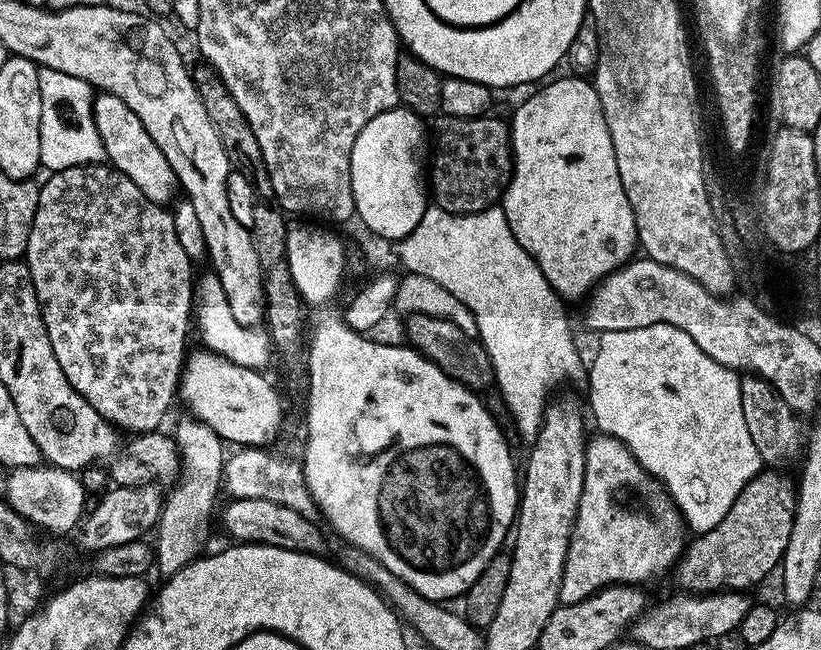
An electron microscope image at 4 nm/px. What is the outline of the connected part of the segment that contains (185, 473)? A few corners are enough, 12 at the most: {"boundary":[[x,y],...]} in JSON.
{"boundary":[[187,418],[174,431],[182,475],[164,503],[158,572],[205,555],[222,496],[225,441]]}

